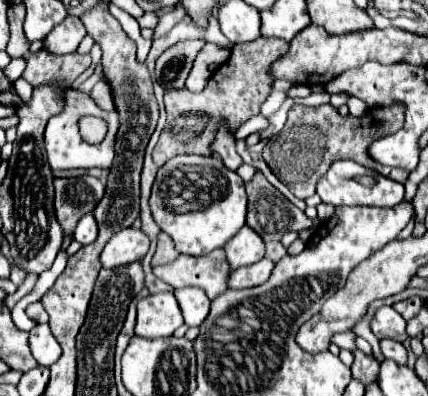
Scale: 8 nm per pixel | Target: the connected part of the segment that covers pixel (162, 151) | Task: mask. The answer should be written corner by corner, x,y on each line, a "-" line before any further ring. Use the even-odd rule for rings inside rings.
258,38
250,44
236,44
232,48
232,56
216,70
212,72
206,88
198,94
190,90
168,90
164,94
164,104
168,112
166,126
160,134
160,140
154,148
154,164
162,166
170,158
178,154
200,154
210,156
210,142
214,138
216,122
220,118
226,118
230,130
234,132
242,122
258,114
260,104
270,94
272,78
268,74
268,66
286,54
288,42
282,42
280,38

